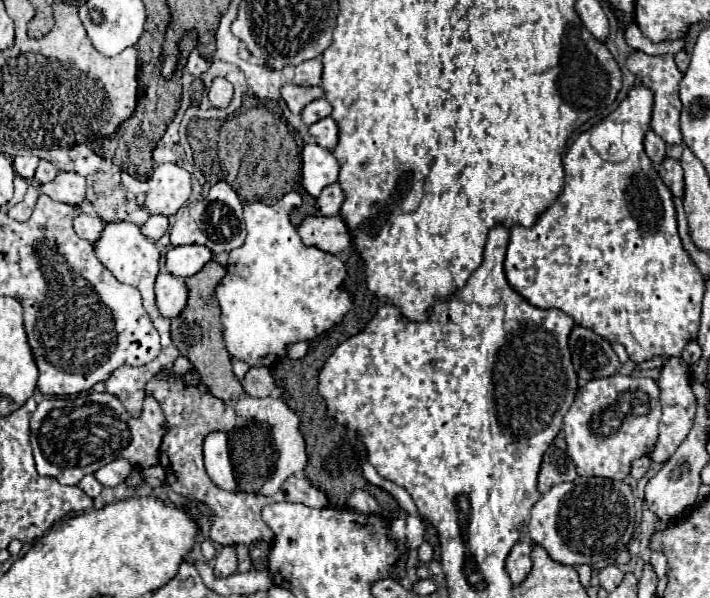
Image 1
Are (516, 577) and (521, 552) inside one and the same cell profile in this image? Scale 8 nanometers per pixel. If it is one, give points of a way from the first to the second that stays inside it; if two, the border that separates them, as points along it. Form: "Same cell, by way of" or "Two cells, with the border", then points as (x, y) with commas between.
Same cell, by way of (510, 563)

